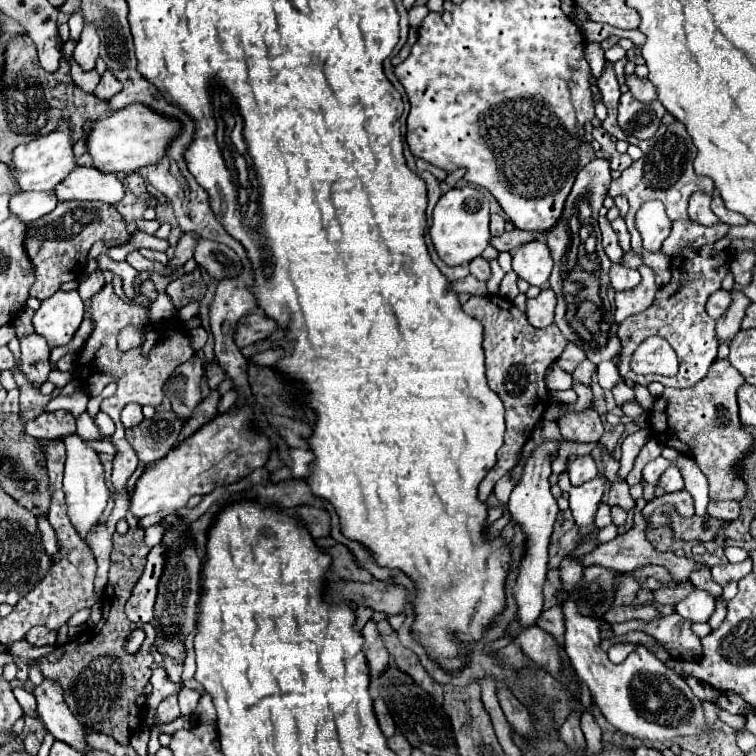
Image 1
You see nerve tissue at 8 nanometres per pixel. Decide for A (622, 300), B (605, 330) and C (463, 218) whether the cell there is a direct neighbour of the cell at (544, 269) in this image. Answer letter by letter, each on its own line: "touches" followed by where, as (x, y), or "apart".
A: apart
B: touches (551, 257)
C: apart

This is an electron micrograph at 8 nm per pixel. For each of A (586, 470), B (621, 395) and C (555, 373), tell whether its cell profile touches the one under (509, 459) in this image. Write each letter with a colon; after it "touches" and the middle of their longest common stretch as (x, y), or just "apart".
A: apart
B: apart
C: touches (545, 377)

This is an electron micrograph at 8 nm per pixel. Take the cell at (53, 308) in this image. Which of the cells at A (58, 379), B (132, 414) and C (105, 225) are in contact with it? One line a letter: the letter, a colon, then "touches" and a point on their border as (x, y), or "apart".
A: apart
B: apart
C: touches (50, 296)

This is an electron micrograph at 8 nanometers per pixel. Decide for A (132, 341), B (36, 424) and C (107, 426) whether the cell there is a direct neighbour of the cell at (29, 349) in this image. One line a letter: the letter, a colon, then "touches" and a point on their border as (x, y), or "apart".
A: apart
B: apart
C: apart

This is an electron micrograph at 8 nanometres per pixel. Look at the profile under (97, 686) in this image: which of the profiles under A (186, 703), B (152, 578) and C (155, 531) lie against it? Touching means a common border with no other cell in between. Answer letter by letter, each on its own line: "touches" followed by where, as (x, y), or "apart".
A: apart
B: touches (133, 588)
C: touches (145, 541)

